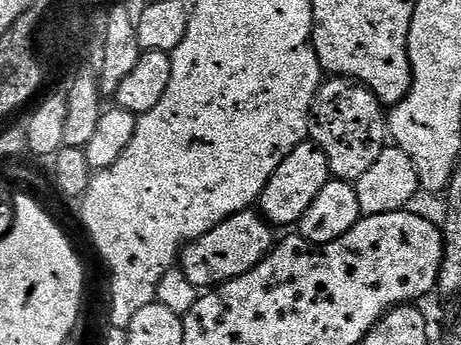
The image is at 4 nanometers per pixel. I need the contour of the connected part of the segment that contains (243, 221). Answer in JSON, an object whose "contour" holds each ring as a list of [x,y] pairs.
{"contour":[[[257,211],[237,212],[182,249],[182,273],[186,275],[188,282],[192,282],[192,286],[200,290],[213,290],[226,280],[240,278],[240,274],[248,274],[252,266],[259,264],[270,253],[276,243],[274,232],[275,229]]]}

